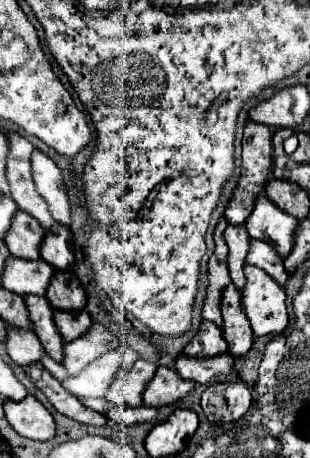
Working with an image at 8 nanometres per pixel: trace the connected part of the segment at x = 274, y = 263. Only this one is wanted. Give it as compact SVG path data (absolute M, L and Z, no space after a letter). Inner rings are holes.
M252 240L250 250L248 250L248 256L246 256L246 262L252 264L252 266L256 266L256 268L262 268L280 286L284 286L286 280L288 280L288 272L284 270L282 258L278 256L278 252L272 246L264 244L262 240Z

